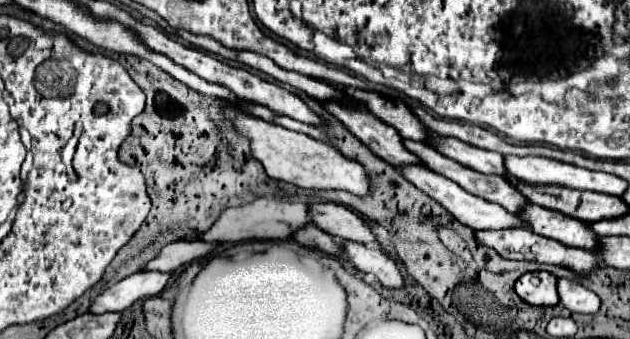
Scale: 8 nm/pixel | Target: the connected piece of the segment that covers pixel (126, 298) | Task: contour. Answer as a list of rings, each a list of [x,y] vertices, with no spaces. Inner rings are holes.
[[[138,271],[120,283],[108,287],[104,293],[100,293],[94,303],[90,305],[90,313],[108,313],[108,311],[124,311],[134,301],[146,299],[152,295],[158,295],[170,279],[170,273],[158,273],[158,271]]]

